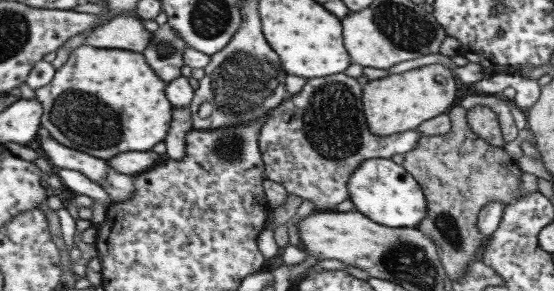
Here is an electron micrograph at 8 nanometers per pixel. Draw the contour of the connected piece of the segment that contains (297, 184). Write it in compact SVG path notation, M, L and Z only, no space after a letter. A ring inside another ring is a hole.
M343 73L307 79L299 92L269 110L257 138L264 177L282 185L288 194L311 201L314 209L331 211L348 198L346 183L361 162L411 151L420 136L416 128L385 137L369 133L359 109L361 89L353 77ZM353 105L357 107L355 113Z

